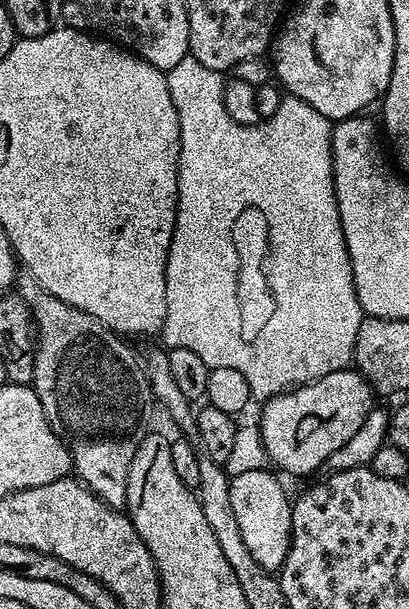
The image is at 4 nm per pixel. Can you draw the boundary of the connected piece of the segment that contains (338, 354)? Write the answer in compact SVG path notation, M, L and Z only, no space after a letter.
M188 56L181 60L181 64L173 64L173 68L166 71L166 75L169 84L169 96L173 96L173 104L179 113L179 203L175 213L173 236L167 253L167 283L165 284L167 311L163 321L164 327L161 331L161 339L163 338L165 344L163 346L167 348L189 348L189 352L197 352L197 356L201 356L201 360L205 360L205 364L211 368L237 368L237 372L241 372L241 376L245 376L245 380L249 380L251 397L255 400L276 398L279 394L285 394L289 390L294 390L297 386L306 386L309 382L315 382L321 376L329 376L329 372L348 369L353 362L357 332L365 315L361 304L357 300L357 292L353 284L353 268L349 260L349 248L345 244L345 232L341 232L341 216L337 212L337 196L333 184L333 160L331 159L331 132L333 129L331 119L321 116L321 112L309 108L309 104L305 104L300 98L287 96L284 97L282 104L277 108L277 112L273 112L273 116L261 120L256 126L243 126L237 120L233 120L229 116L229 112L225 112L225 104L223 103L225 78L220 71L205 68L205 64L201 64L197 59Z

